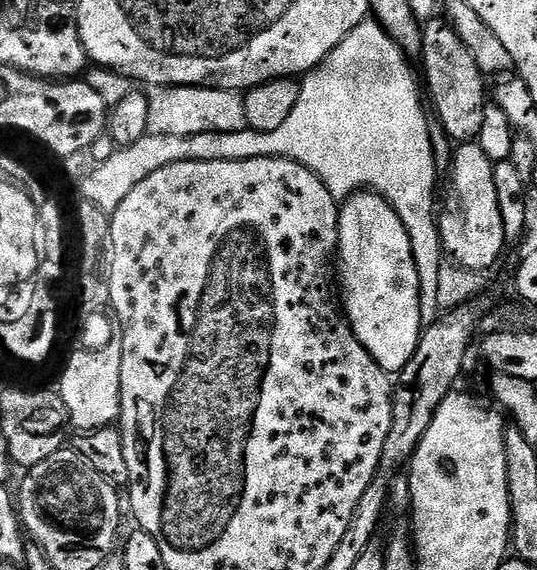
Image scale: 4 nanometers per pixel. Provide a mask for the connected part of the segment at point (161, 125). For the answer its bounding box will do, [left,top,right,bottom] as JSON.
[149,87,248,137]

